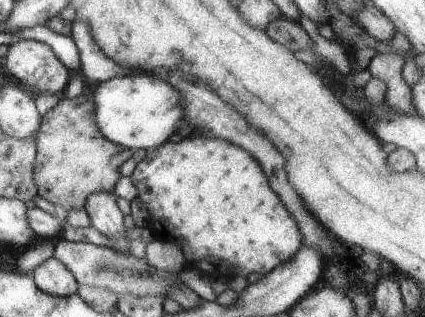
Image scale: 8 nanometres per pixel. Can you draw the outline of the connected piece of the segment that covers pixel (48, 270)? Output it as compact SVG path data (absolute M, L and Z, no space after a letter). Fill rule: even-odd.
M54 257L44 260L33 271L32 279L42 291L56 297L74 295L80 286L71 269Z

